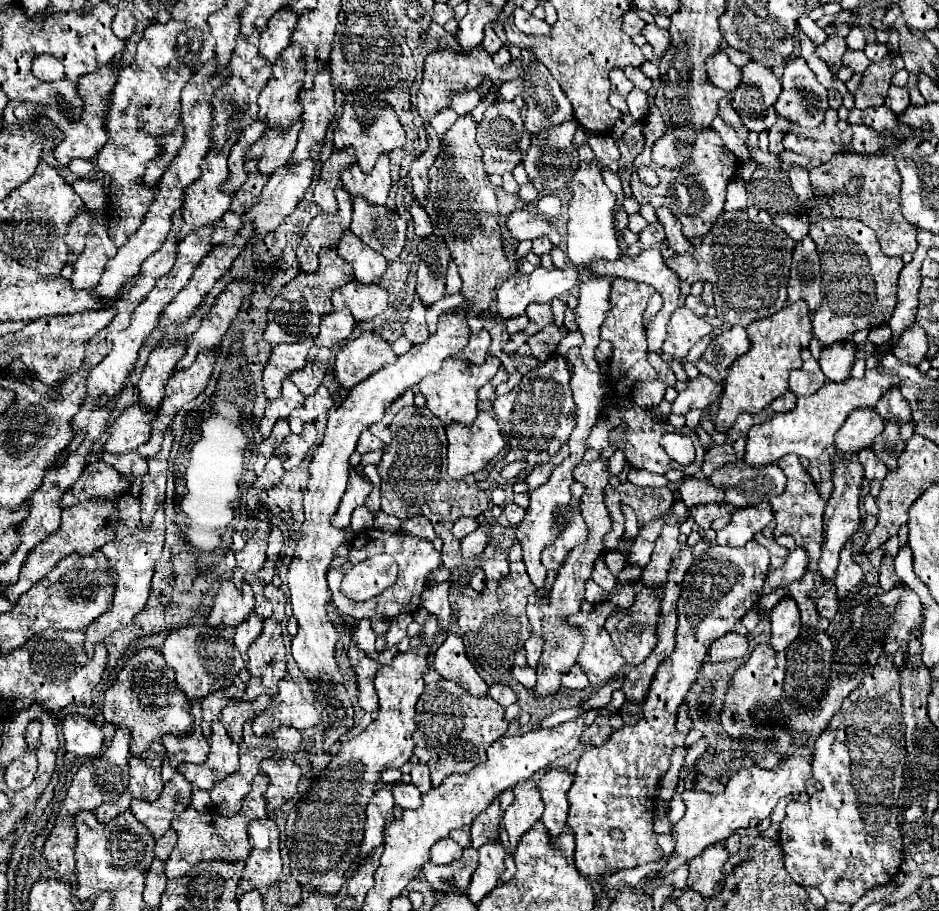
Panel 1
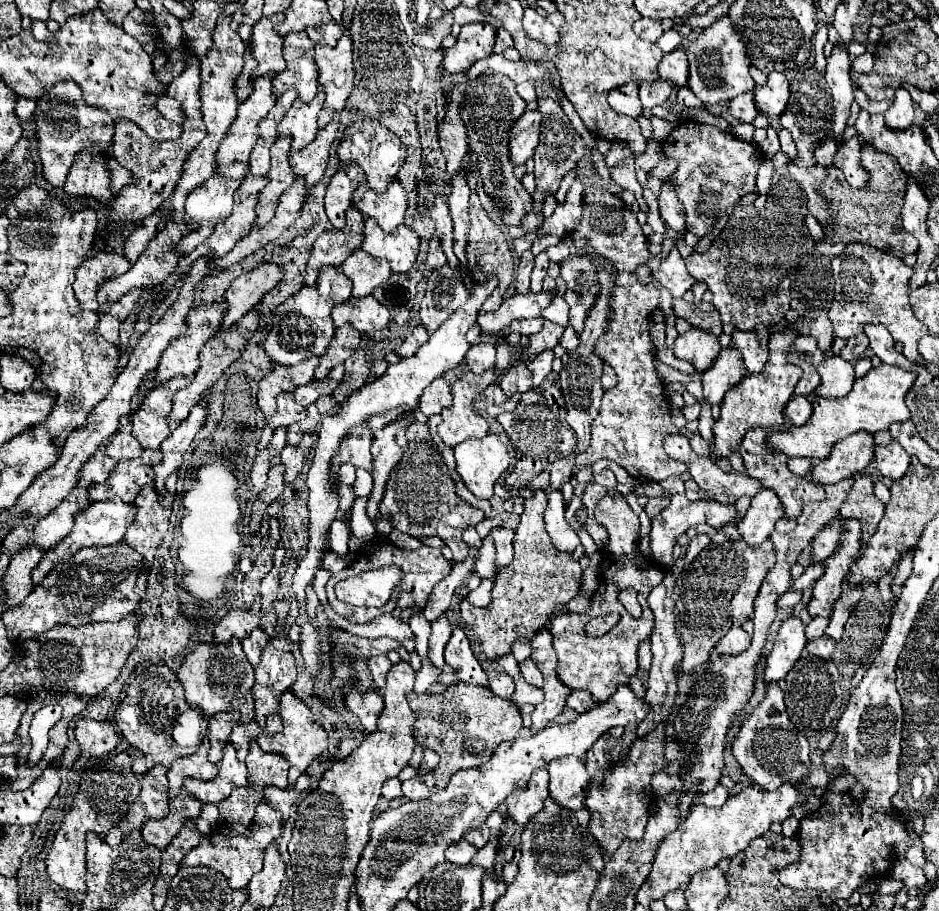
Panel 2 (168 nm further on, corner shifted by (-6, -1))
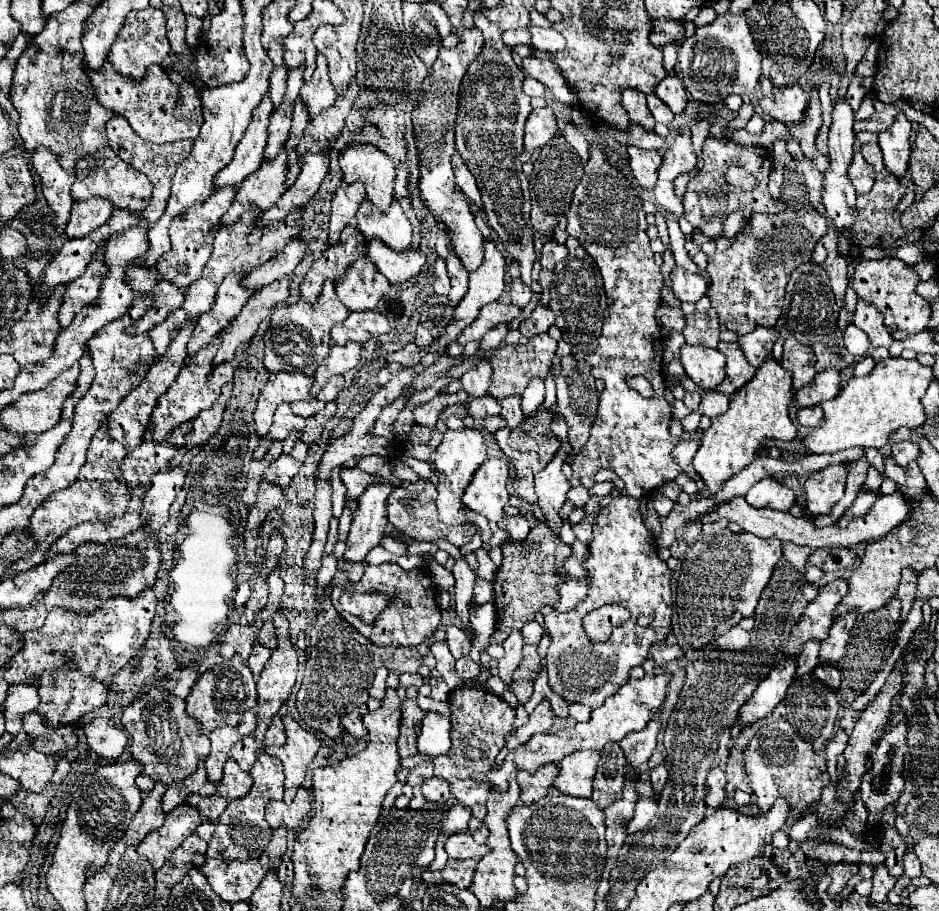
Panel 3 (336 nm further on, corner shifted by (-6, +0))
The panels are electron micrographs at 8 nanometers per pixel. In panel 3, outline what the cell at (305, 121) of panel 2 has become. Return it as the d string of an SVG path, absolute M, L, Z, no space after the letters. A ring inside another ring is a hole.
M318 54L316 64L318 66L316 66L310 82L306 82L300 90L300 98L306 104L306 110L310 116L318 116L324 108L330 108L336 100L336 92L328 78L326 58L322 58L322 54Z

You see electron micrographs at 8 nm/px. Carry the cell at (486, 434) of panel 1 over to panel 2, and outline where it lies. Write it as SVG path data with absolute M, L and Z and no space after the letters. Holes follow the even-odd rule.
M488 433L484 439L468 439L454 449L458 473L466 487L478 499L492 499L494 485L508 469L510 457L506 445Z

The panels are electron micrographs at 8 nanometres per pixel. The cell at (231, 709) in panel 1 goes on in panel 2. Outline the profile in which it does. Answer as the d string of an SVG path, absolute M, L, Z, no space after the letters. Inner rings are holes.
M252 721L252 723L238 723L234 729L232 729L232 745L238 753L238 759L244 761L246 755L248 755L248 747L250 747L250 741L252 739L258 739L260 735L264 733L264 729Z

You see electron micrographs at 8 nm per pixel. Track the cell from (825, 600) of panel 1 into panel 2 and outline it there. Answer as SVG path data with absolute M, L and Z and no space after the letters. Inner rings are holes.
M824 617L812 619L812 621L806 625L806 639L808 639L808 641L814 641L814 639L822 637L826 625L828 625L828 619L824 619Z

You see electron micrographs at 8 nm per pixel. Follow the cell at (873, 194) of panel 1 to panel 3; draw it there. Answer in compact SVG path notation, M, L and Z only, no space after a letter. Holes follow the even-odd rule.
M876 142L864 144L862 146L862 156L866 158L866 162L874 168L876 172L876 184L874 188L864 194L858 196L856 200L856 210L858 210L858 218L854 222L854 226L848 230L850 234L850 242L854 242L856 246L878 246L878 248L892 248L894 242L898 242L900 238L906 236L906 228L900 222L902 212L914 202L914 190L904 188L902 180L896 178L890 170L886 170L884 162L882 162L882 152L880 146Z

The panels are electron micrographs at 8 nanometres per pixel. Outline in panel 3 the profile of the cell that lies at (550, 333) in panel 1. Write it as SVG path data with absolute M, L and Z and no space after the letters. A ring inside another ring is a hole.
M542 378L530 380L522 398L524 398L522 400L522 412L524 412L524 416L528 416L544 402L544 382L542 382Z

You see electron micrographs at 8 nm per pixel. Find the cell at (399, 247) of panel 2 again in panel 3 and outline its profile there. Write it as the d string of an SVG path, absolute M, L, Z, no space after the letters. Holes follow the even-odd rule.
M380 238L368 242L366 256L376 264L376 268L388 278L390 284L398 284L416 276L426 262L426 256L420 250L394 250L386 246Z

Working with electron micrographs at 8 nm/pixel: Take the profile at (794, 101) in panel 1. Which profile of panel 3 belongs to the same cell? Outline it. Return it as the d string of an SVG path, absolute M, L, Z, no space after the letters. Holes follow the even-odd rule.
M812 86L808 90L808 108L804 112L804 120L798 124L786 124L790 136L800 144L804 156L816 164L820 172L826 172L828 166L828 156L820 154L816 150L816 136L822 126L822 106L818 98L818 86Z

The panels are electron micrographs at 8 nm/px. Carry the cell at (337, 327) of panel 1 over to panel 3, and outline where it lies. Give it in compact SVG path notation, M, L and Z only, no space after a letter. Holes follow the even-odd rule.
M346 342L344 346L332 344L330 354L324 360L324 368L330 376L346 374L358 362L360 362L360 344L354 344L354 342Z

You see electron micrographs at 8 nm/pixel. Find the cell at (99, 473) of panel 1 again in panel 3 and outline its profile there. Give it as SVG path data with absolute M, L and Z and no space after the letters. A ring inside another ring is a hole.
M190 422L174 428L174 432L168 434L158 444L154 444L152 440L144 440L142 446L138 446L138 450L128 452L121 465L128 490L134 490L136 486L148 490L150 478L168 466L168 462L176 454L176 448L184 444L184 434L188 432L190 432Z

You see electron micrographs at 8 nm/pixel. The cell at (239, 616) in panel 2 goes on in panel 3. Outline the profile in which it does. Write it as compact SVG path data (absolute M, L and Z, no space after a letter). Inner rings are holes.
M255 619L254 624L241 626L236 624L224 634L224 640L220 642L220 656L229 660L234 654L240 654L244 663L248 660L248 654L252 650L252 642L257 639L262 628L261 619Z

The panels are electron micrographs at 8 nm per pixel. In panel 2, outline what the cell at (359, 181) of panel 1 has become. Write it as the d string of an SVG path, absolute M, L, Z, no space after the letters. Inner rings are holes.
M398 181L388 185L386 193L374 193L366 183L354 191L354 207L364 217L372 217L384 231L394 233L404 223L406 213L406 191Z

